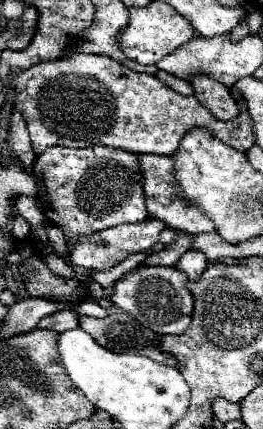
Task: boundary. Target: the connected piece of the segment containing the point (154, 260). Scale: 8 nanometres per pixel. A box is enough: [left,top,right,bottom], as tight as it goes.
[143,231,195,267]

